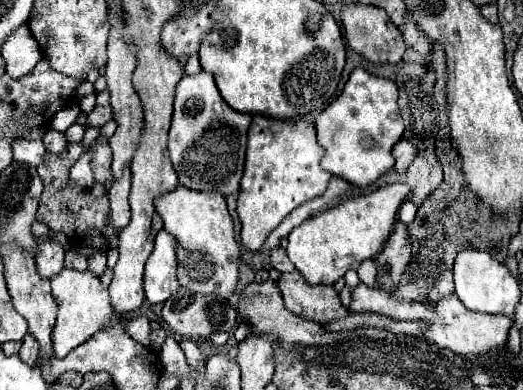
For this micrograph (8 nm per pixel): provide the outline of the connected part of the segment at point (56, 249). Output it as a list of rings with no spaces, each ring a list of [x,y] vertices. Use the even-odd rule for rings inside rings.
[[[46,240],[38,244],[36,266],[42,278],[52,278],[64,268],[64,248],[56,240]]]

